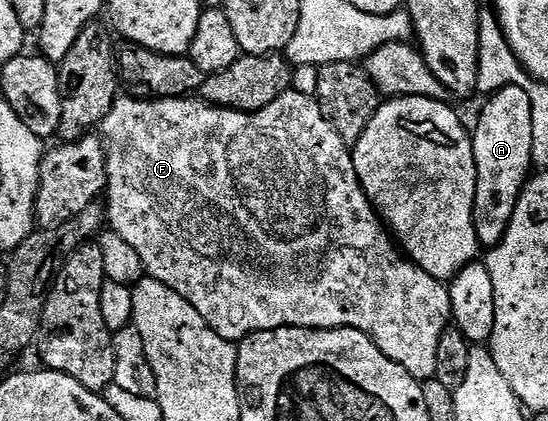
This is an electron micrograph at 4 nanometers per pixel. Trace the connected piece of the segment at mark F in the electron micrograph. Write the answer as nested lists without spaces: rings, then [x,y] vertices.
[[[295,91],[283,93],[278,99],[274,99],[274,103],[270,103],[270,107],[266,107],[257,113],[239,113],[233,109],[219,109],[216,105],[209,105],[203,99],[189,99],[186,97],[157,97],[155,99],[145,99],[142,97],[129,97],[127,95],[117,96],[116,105],[110,111],[110,115],[106,115],[106,119],[98,126],[99,136],[102,138],[105,149],[108,150],[108,188],[106,190],[106,221],[110,226],[111,232],[116,233],[122,239],[126,239],[126,243],[130,243],[130,247],[134,247],[134,251],[138,251],[138,255],[144,264],[144,272],[149,277],[153,277],[155,281],[160,281],[166,287],[170,287],[178,295],[182,295],[182,299],[186,299],[198,311],[198,315],[202,315],[202,319],[206,319],[206,323],[217,333],[222,335],[222,339],[239,343],[244,338],[249,337],[251,333],[261,333],[262,331],[270,331],[271,329],[357,329],[377,345],[387,357],[394,363],[398,363],[402,367],[406,367],[406,371],[414,380],[421,383],[433,380],[436,376],[436,364],[438,363],[438,339],[442,339],[442,335],[450,328],[452,321],[452,304],[450,303],[450,295],[448,294],[448,285],[445,282],[434,279],[430,275],[426,275],[426,271],[422,271],[422,267],[418,267],[411,259],[405,259],[401,250],[398,248],[397,242],[390,236],[389,230],[383,221],[380,220],[372,204],[368,201],[364,189],[360,186],[360,180],[356,174],[356,168],[352,162],[350,146],[342,139],[342,135],[338,135],[338,131],[334,131],[334,127],[322,115],[320,103],[315,97],[307,97]]]

